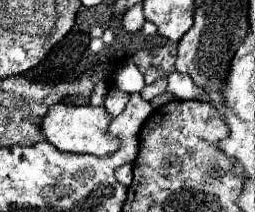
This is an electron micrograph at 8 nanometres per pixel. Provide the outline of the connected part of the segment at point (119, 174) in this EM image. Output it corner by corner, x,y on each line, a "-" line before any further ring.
121,165
119,169
115,169
115,177
117,177
117,181
121,183
121,185
125,185
125,187
129,187
131,185
131,179
133,179
133,175
131,175
131,169
133,169
133,165

